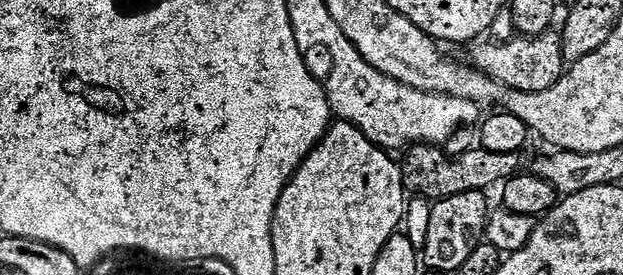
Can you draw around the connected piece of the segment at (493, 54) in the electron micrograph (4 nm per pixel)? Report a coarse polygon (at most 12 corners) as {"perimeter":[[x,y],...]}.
{"perimeter":[[550,29],[474,42],[472,66],[517,90],[551,89],[567,70]]}

